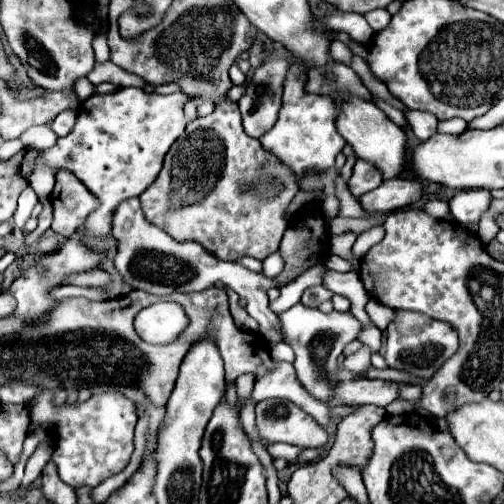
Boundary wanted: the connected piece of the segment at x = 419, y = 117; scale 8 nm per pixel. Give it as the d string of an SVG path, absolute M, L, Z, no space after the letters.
M407 110L407 112L405 112L405 118L407 118L411 130L415 132L415 136L417 136L421 142L425 142L429 136L433 136L433 134L437 132L439 120L437 120L433 114L429 114L429 112Z

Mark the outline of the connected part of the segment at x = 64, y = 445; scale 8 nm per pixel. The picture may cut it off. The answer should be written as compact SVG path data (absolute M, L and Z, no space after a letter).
M41 392L31 404L33 422L55 422L55 452L53 462L59 468L59 476L73 488L99 486L109 476L119 474L133 454L133 432L137 424L137 412L131 400L119 392L107 392L91 396L87 402L53 404L53 392Z

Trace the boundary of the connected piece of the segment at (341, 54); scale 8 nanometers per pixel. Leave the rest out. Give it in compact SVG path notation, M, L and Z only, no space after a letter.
M333 40L331 44L329 44L329 56L333 58L333 60L337 60L337 62L343 62L343 64L351 64L351 50L345 46L345 44L341 44L341 42L337 42L337 40Z

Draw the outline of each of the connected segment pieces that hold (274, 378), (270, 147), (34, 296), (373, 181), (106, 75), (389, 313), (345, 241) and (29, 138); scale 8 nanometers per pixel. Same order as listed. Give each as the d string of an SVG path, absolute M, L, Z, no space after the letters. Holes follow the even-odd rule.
M277 362L277 368L267 372L263 378L257 378L253 388L253 400L261 402L267 399L291 400L299 408L303 408L307 414L311 414L319 424L329 424L329 406L313 400L303 386L301 386L295 368L289 362ZM283 368L283 370L281 370ZM267 378L267 380L265 380Z
M291 62L287 78L283 82L283 108L279 112L279 118L275 126L259 138L263 148L275 154L283 164L293 168L297 178L301 178L305 170L323 170L335 166L337 154L347 144L335 126L335 116L339 110L337 100L333 100L329 94L309 94L305 90L305 84L307 70L299 62Z
M77 236L69 238L69 240L61 246L61 250L43 256L37 266L31 266L23 276L19 276L19 278L11 284L11 288L9 288L7 292L17 298L17 310L13 312L13 316L25 318L25 320L29 320L29 322L39 320L39 318L41 318L43 314L47 314L49 308L55 304L55 300L49 300L49 298L47 298L47 292L49 292L51 288L59 286L61 280L65 280L65 276L69 276L69 274L87 272L87 270L97 270L97 268L99 268L99 262L101 262L105 256L109 256L109 254L91 252L83 242L79 242Z
M359 158L357 164L355 164L355 170L353 170L353 176L349 180L351 194L353 196L363 196L365 192L375 190L381 182L383 182L381 172L373 164L369 164L367 160Z
M107 60L107 62L95 62L95 68L87 74L87 78L91 80L91 84L111 82L111 84L117 84L117 86L137 86L137 88L145 86L143 78L139 78L137 74L125 72L123 68L119 68L111 60Z
M373 298L367 302L365 310L367 310L367 314L369 314L371 322L373 322L379 330L385 330L385 328L387 328L387 324L393 320L393 314L395 314L395 310L391 310L391 308L387 308L387 306L383 306L383 304L375 302Z
M345 232L341 236L331 236L331 240L329 240L331 254L337 254L337 256L341 256L341 258L345 258L345 260L349 260L357 266L359 264L357 258L351 256L351 244L355 242L355 238L357 238L355 232Z
M33 126L21 136L21 142L25 144L25 148L43 150L57 142L57 134L49 126Z

